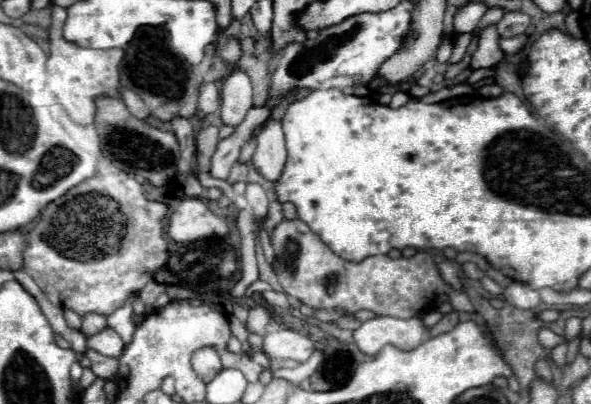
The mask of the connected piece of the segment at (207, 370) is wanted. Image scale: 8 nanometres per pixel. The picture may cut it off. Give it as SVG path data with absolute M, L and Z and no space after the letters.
M199 349L195 355L193 355L193 361L191 361L193 369L197 371L197 375L205 381L213 379L219 371L221 371L221 361L219 361L219 355L215 349Z

